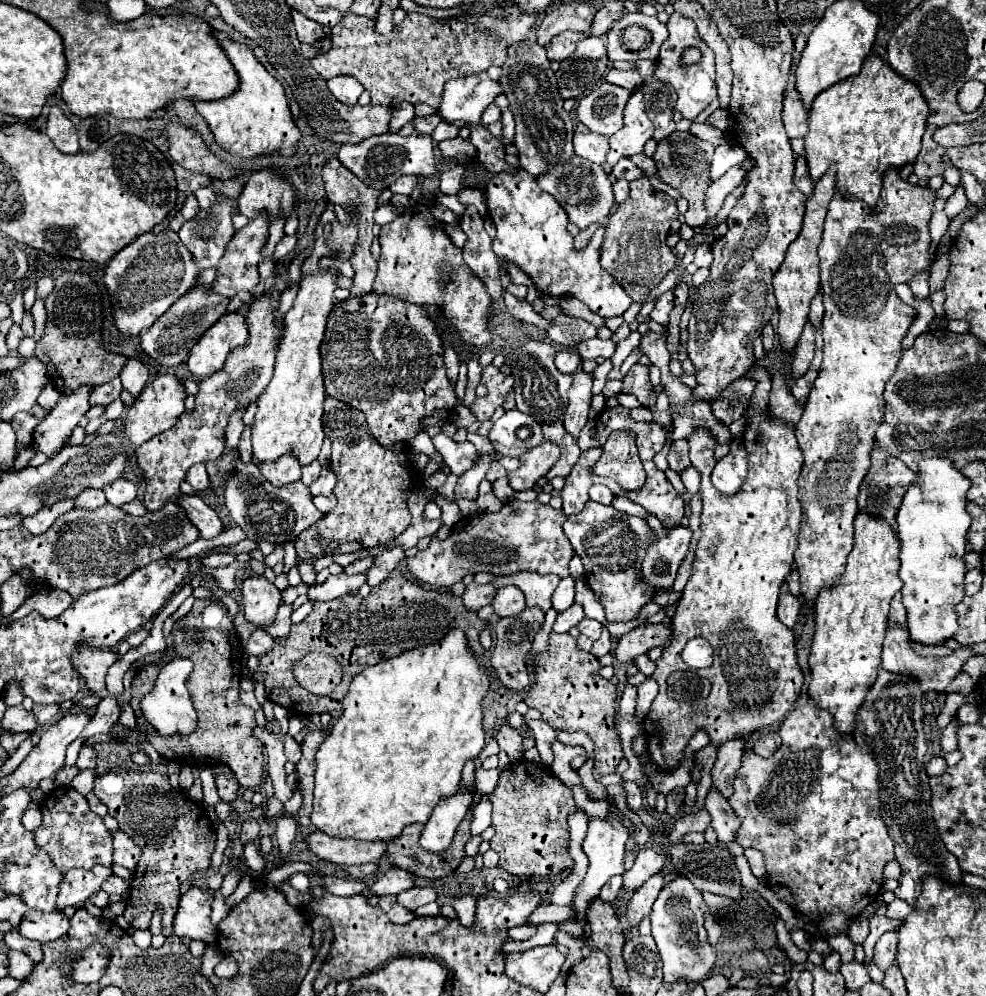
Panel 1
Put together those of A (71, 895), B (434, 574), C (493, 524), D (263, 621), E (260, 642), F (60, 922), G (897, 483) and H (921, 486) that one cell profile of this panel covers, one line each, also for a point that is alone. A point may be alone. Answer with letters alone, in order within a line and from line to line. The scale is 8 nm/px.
A
B C
D
E
F
G
H

